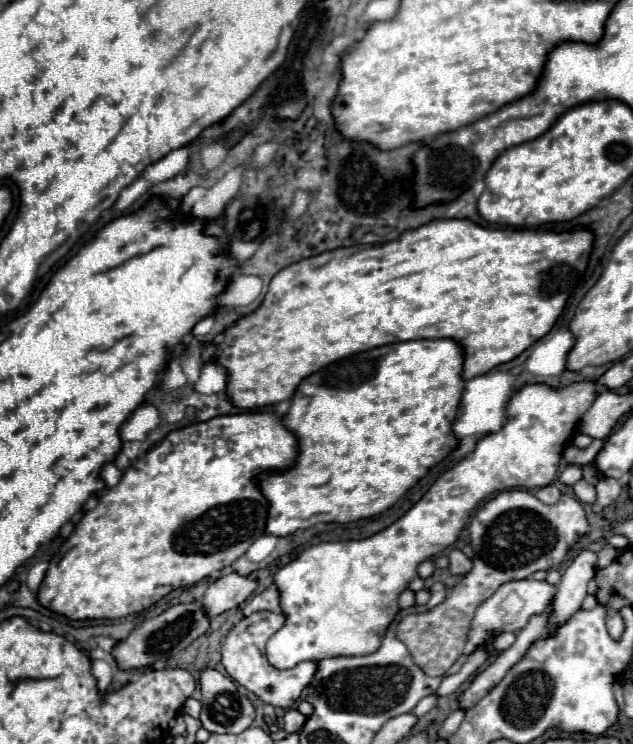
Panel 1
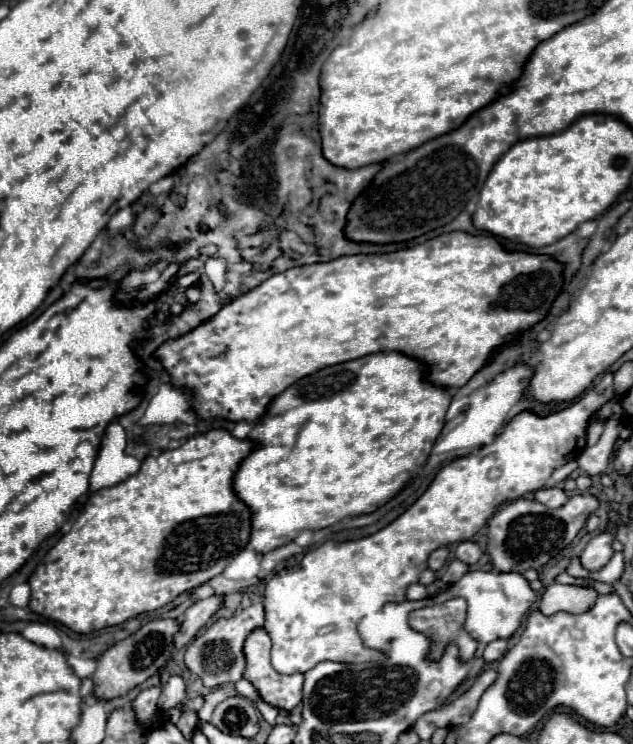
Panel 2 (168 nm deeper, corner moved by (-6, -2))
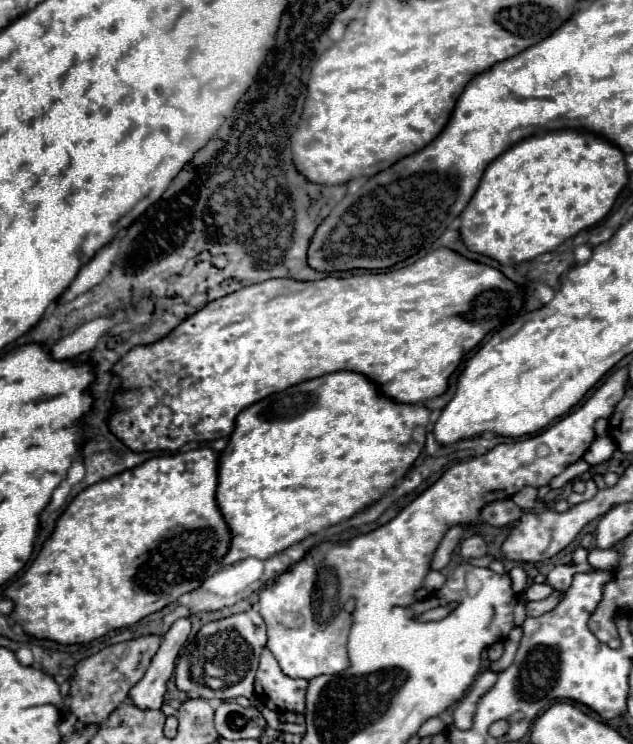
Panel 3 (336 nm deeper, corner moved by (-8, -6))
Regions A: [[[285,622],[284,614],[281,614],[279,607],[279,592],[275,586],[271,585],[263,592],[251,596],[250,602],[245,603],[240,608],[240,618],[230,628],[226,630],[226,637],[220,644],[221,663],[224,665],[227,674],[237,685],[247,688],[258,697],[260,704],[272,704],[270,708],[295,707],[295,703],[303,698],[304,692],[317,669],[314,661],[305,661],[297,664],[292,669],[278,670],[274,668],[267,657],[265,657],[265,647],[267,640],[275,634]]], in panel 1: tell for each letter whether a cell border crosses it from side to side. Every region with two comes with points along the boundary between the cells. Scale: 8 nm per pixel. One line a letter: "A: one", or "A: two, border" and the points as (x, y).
A: two, border (280, 613), (263, 610), (240, 616)

